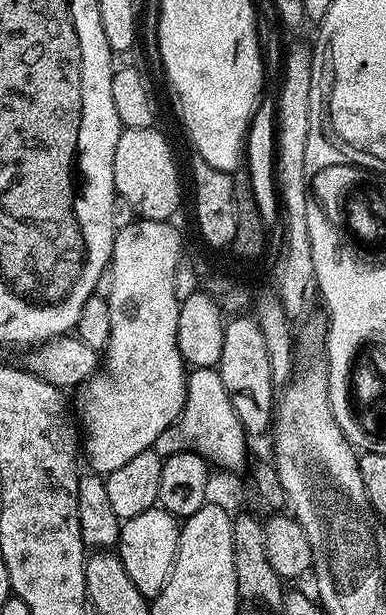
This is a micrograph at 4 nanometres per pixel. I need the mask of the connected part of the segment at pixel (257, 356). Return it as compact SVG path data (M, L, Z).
M232 317L225 322L218 370L222 385L226 385L230 405L234 405L234 413L238 413L238 421L242 421L249 436L255 437L263 431L265 434L274 422L274 388L270 373L270 353L266 353L262 329L256 324L255 318L244 318Z

